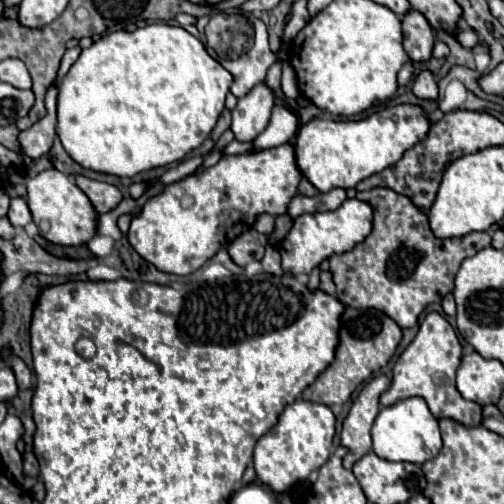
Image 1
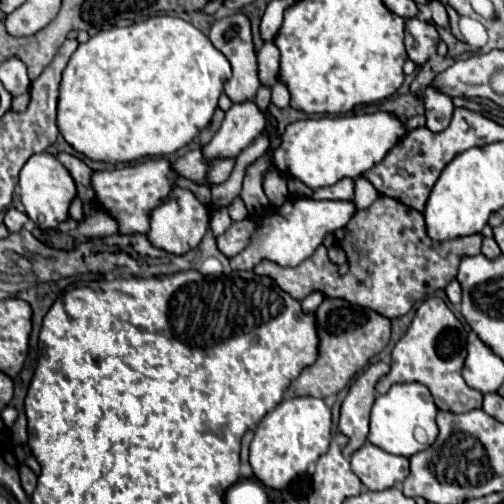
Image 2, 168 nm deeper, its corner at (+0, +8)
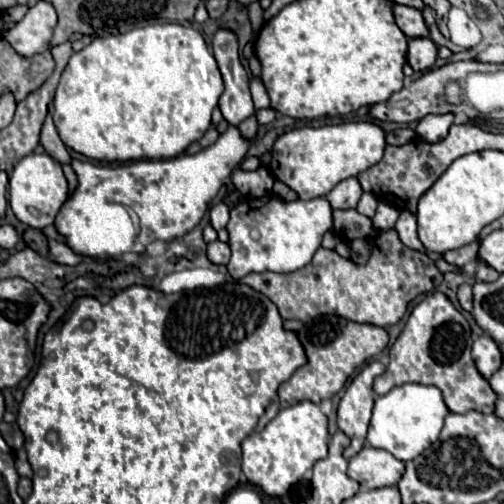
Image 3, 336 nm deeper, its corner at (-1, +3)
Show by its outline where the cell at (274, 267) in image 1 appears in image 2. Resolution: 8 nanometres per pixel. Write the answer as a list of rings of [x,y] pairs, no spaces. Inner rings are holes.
[[[379,196],[367,210],[357,210],[351,220],[335,232],[335,238],[349,260],[349,272],[345,276],[335,274],[335,264],[329,260],[325,246],[319,246],[311,258],[295,268],[283,268],[275,262],[263,260],[253,268],[253,272],[273,278],[283,292],[295,296],[299,302],[319,290],[327,298],[341,298],[393,320],[405,316],[413,302],[445,288],[455,278],[461,258],[479,254],[483,240],[481,234],[473,234],[449,242],[435,242],[425,232],[421,212],[407,208],[403,202],[389,196]]]

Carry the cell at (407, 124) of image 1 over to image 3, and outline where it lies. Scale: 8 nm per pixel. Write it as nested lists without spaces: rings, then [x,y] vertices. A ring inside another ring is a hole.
[[[342,123],[342,125],[326,125],[326,127],[300,127],[292,129],[288,133],[282,133],[272,149],[272,161],[270,161],[270,171],[274,179],[286,183],[290,189],[294,189],[300,199],[314,199],[314,197],[324,197],[332,187],[336,187],[340,181],[348,177],[360,175],[364,169],[376,165],[380,157],[384,155],[386,147],[386,133],[382,127],[376,123]]]

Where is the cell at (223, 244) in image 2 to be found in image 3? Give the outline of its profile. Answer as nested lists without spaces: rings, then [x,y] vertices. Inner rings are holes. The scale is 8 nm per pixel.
[[[222,241],[208,243],[208,259],[218,265],[226,265],[230,261],[230,245]]]

